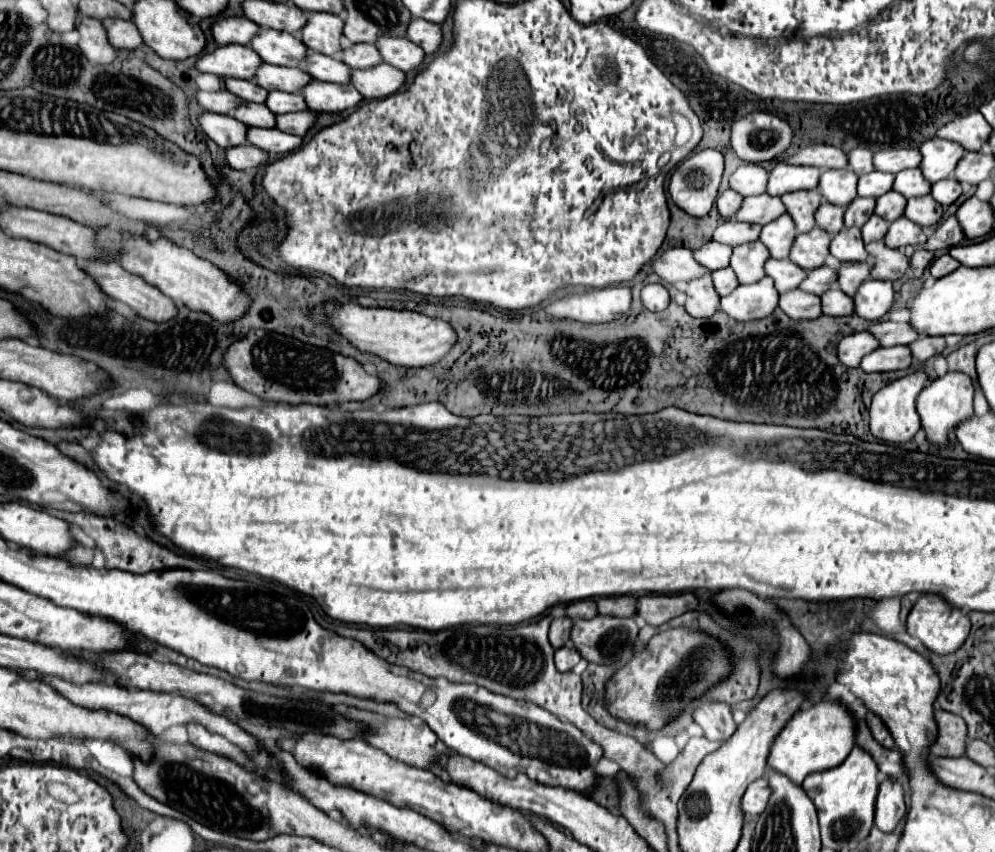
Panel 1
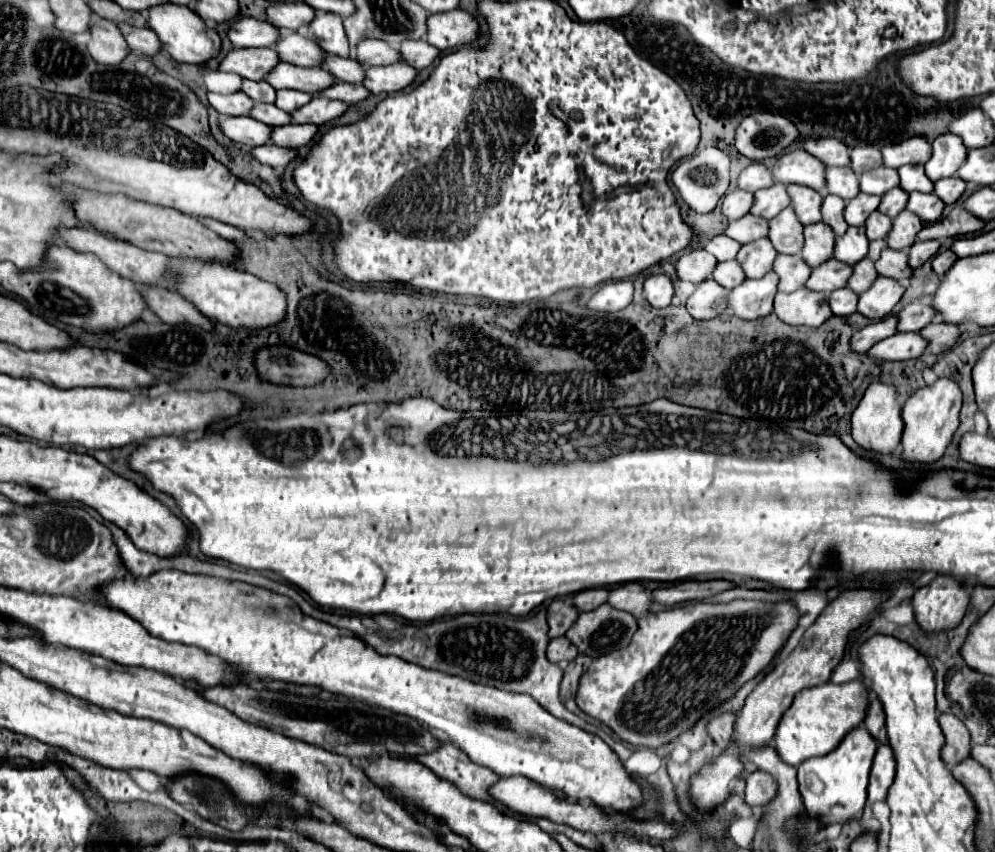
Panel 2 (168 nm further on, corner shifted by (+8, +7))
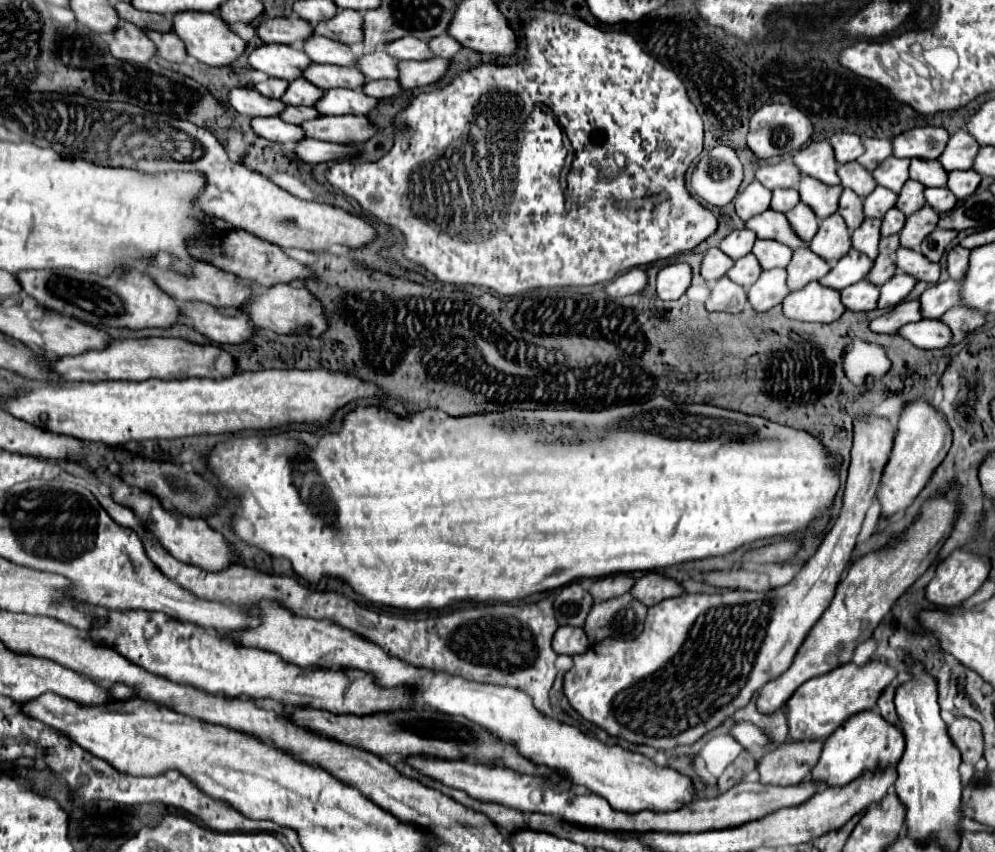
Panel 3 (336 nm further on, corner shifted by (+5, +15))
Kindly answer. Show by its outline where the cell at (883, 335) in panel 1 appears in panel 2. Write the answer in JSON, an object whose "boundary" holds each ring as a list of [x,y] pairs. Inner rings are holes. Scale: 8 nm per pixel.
{"boundary":[[[910,303],[900,311],[900,321],[898,321],[898,331],[920,331],[928,323],[934,321],[936,309],[926,303]]]}

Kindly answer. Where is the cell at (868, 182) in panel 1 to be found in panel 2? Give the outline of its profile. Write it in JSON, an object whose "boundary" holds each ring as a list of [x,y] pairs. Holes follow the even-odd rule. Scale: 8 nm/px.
{"boundary":[[[878,167],[872,171],[866,171],[860,175],[860,189],[864,193],[872,193],[872,195],[884,195],[888,189],[898,187],[900,185],[900,177],[896,169],[888,169],[888,167]]]}

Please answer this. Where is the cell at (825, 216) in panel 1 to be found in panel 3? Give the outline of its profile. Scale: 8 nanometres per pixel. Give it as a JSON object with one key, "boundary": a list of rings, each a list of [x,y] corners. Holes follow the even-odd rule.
{"boundary":[[[843,189],[841,199],[839,199],[839,209],[837,209],[837,213],[845,219],[849,231],[857,229],[857,227],[863,223],[863,219],[865,219],[865,215],[863,215],[863,205],[861,205],[861,197],[855,195],[851,189]]]}

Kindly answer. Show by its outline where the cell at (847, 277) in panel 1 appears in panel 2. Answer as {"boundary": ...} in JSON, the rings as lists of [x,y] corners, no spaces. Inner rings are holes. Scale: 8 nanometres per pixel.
{"boundary":[[[872,241],[870,243],[870,253],[854,265],[854,275],[848,279],[848,287],[854,291],[854,293],[864,293],[864,289],[870,289],[872,287],[872,281],[876,281],[874,277],[874,261],[880,257],[882,249],[888,247],[886,241]]]}

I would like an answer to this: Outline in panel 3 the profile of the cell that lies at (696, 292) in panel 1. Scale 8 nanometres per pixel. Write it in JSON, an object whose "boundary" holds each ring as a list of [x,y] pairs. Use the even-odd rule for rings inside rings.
{"boundary":[[[721,277],[713,287],[711,295],[705,301],[707,311],[727,311],[739,313],[747,305],[747,291],[741,285],[735,285],[729,277]]]}

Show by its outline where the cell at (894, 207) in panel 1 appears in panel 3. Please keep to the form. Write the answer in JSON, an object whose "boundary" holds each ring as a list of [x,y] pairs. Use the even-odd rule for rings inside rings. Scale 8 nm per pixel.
{"boundary":[[[907,181],[899,193],[899,199],[897,199],[897,209],[903,211],[905,215],[911,215],[915,213],[917,209],[921,209],[925,205],[925,197],[923,197],[923,185],[919,185],[917,181]]]}

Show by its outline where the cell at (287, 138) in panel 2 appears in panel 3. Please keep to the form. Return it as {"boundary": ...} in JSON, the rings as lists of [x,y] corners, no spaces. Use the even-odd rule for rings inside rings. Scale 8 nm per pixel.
{"boundary":[[[341,115],[341,117],[317,117],[303,121],[301,129],[309,139],[331,141],[331,143],[361,143],[375,135],[375,127],[369,125],[367,117]]]}

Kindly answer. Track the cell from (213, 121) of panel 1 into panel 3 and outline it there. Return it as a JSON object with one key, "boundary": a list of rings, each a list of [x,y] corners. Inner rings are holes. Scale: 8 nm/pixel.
{"boundary":[[[251,117],[251,129],[255,135],[275,143],[293,143],[305,137],[303,129],[281,121],[279,117]]]}

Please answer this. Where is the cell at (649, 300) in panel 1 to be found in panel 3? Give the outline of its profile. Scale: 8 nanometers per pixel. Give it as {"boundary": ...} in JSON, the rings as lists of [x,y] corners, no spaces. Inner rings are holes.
{"boundary":[[[673,263],[657,273],[657,297],[663,301],[679,299],[691,285],[691,267],[687,263]]]}

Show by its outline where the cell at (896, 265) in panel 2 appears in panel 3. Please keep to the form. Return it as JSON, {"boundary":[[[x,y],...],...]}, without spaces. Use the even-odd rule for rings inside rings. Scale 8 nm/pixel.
{"boundary":[[[899,247],[895,251],[895,265],[899,271],[927,281],[927,283],[937,283],[939,279],[939,265],[927,261],[927,257],[923,257],[923,253],[915,251],[915,249],[907,249],[907,247]]]}

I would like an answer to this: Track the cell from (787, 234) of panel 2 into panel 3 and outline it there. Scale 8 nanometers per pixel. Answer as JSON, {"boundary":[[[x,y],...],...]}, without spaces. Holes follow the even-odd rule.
{"boundary":[[[799,201],[789,213],[787,213],[787,221],[791,225],[791,229],[795,231],[795,235],[809,243],[813,239],[813,235],[817,233],[817,227],[819,227],[819,221],[815,217],[815,213],[809,209],[809,205],[805,205],[803,201]]]}

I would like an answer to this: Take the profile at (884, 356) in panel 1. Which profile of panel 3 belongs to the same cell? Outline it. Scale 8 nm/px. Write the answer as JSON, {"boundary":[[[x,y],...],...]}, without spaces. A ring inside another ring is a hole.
{"boundary":[[[937,319],[903,325],[897,335],[919,349],[941,349],[951,343],[951,331]]]}

